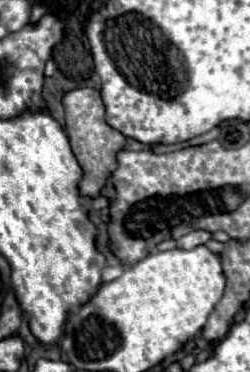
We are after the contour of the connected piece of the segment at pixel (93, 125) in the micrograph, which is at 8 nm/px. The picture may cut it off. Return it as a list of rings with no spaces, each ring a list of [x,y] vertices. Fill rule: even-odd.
[[[77,88],[63,96],[63,108],[65,108],[65,124],[67,124],[67,136],[73,148],[73,154],[83,170],[83,178],[79,182],[79,192],[83,196],[99,196],[101,188],[105,186],[111,172],[117,168],[117,152],[125,146],[125,136],[111,128],[105,120],[105,106],[101,100],[101,94],[95,88]]]

